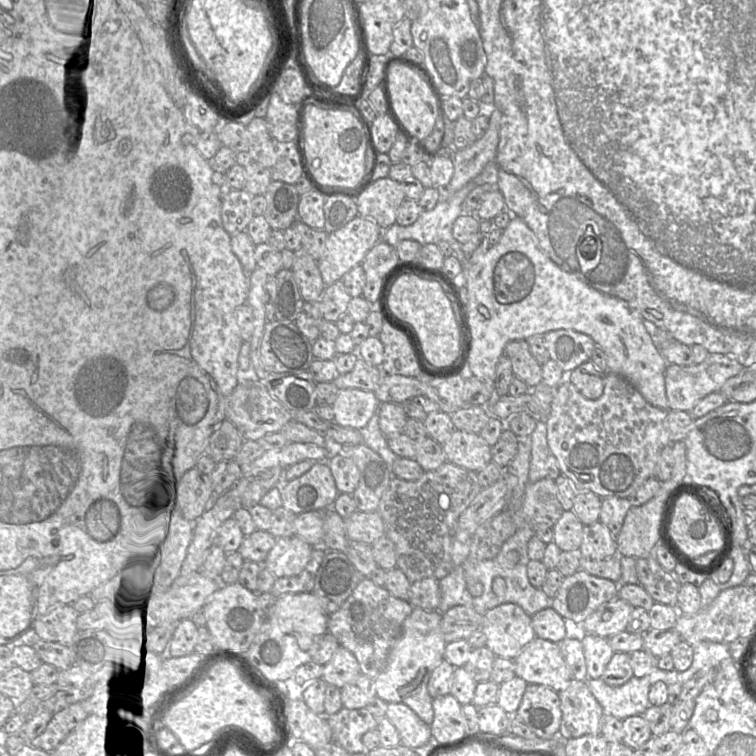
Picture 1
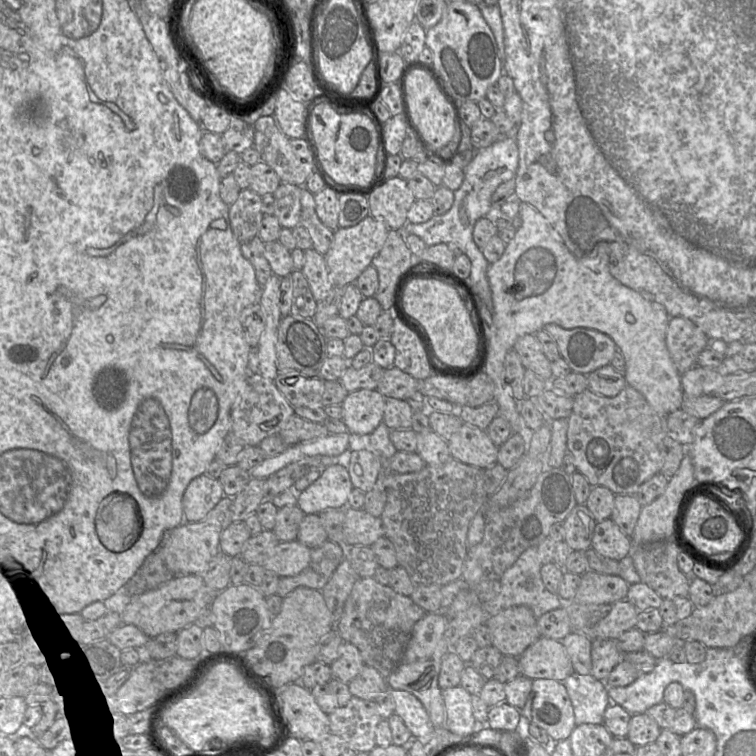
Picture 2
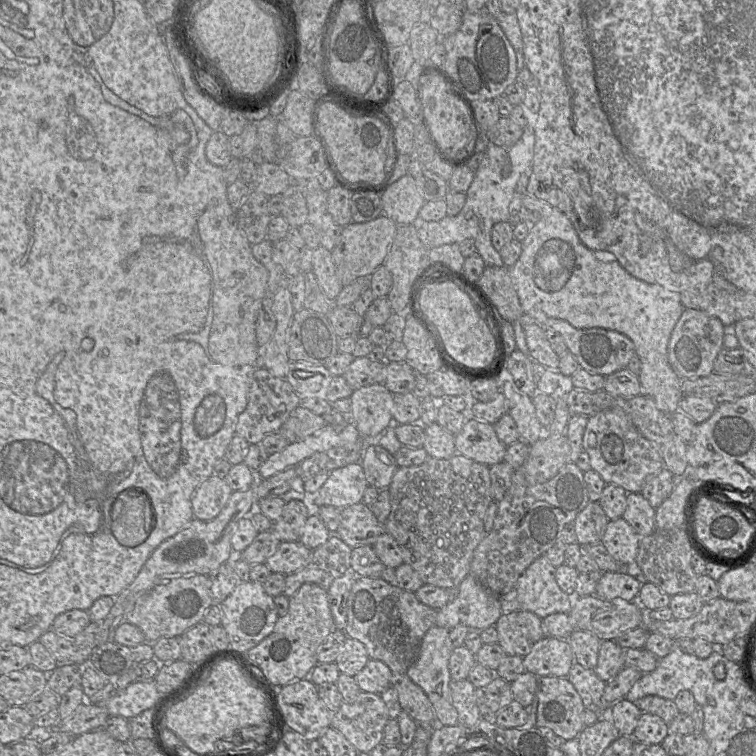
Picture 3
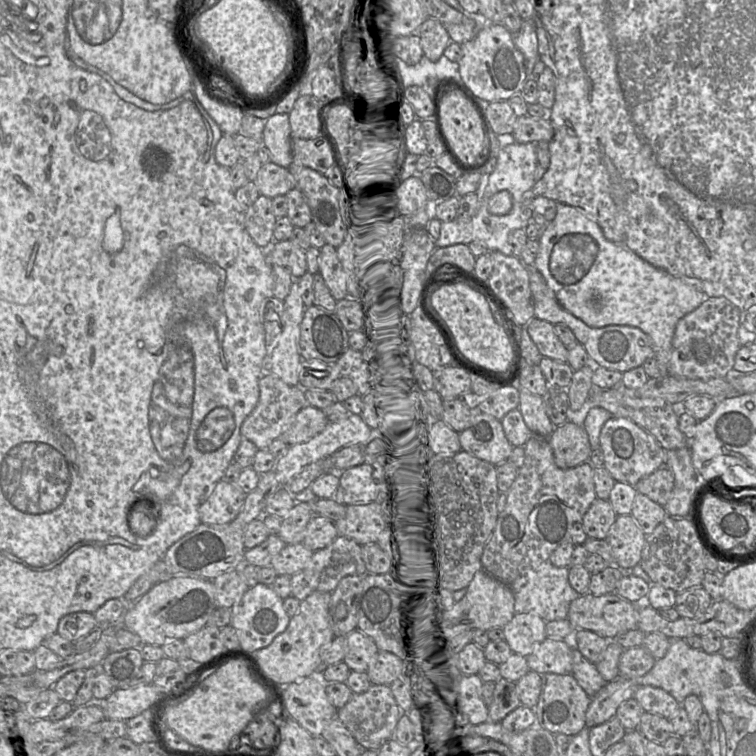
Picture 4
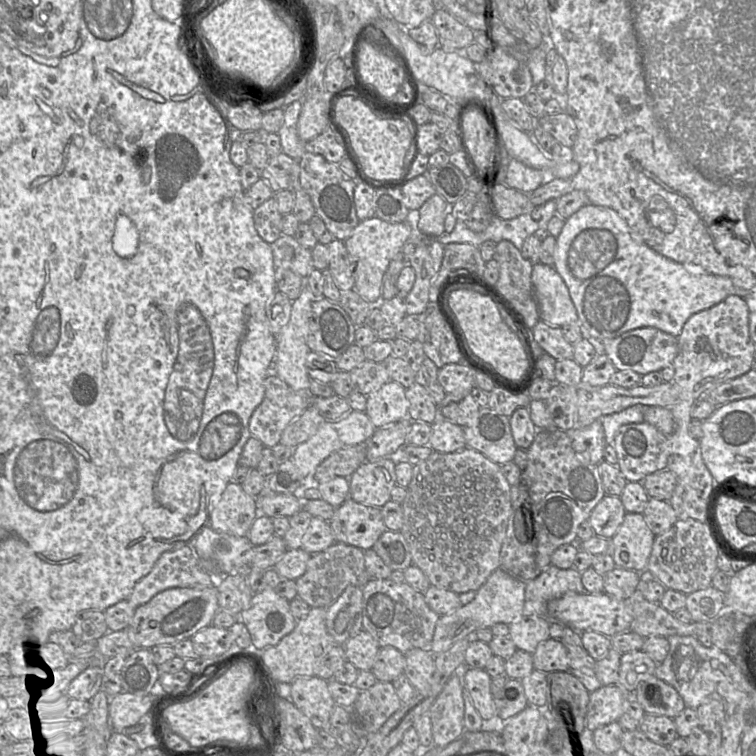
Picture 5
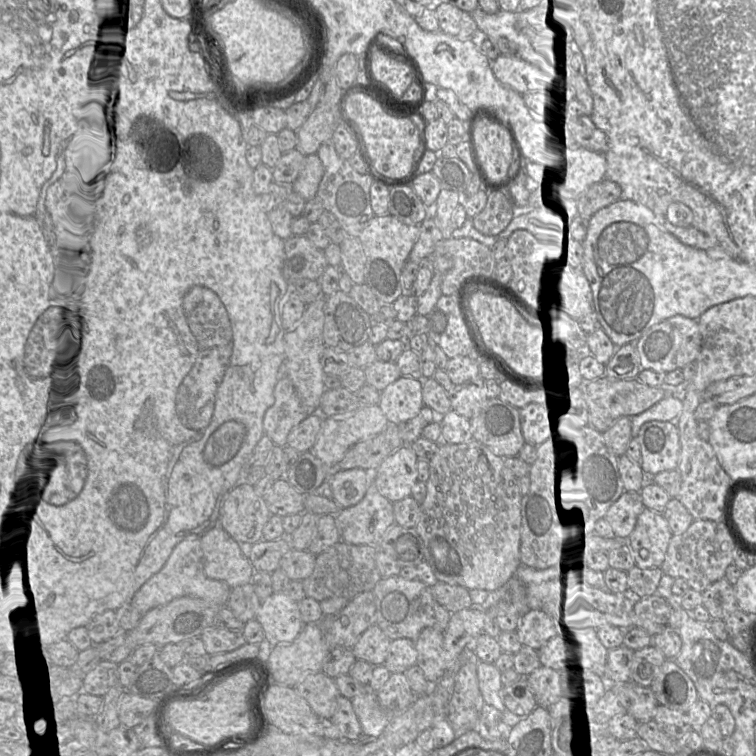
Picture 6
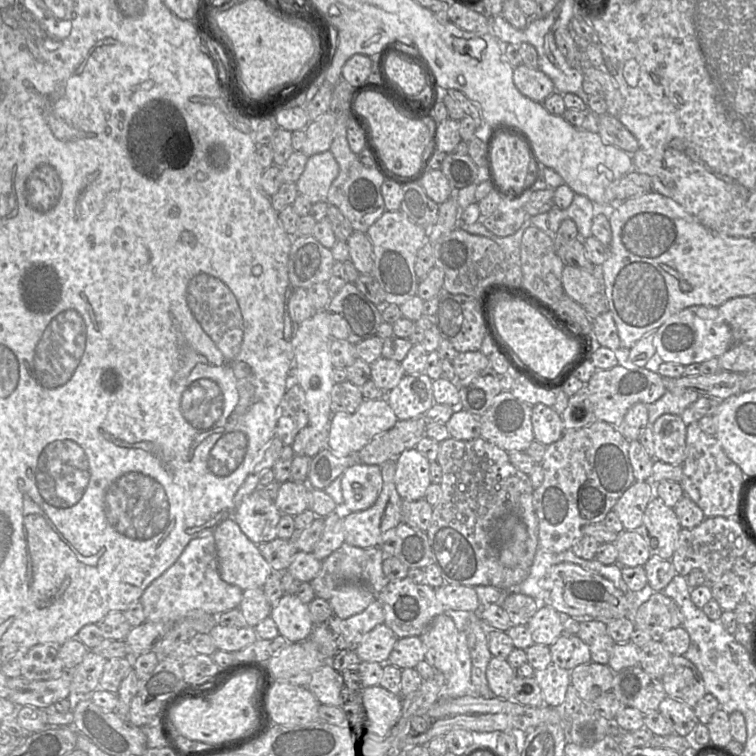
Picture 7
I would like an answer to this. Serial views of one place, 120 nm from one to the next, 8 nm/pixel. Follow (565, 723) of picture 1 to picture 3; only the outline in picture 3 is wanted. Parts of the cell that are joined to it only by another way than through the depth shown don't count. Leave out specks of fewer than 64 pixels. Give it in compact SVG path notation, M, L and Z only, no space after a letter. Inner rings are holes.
M574 663L567 677L580 695L583 705L592 712L603 712L608 717L608 710L602 709L602 695L606 682L601 680L594 669L587 669Z

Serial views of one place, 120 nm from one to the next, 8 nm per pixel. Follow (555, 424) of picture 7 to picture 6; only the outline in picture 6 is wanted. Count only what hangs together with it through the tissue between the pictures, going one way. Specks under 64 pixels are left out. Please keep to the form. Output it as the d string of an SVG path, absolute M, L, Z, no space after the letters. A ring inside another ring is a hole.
M535 405L520 409L521 430L525 443L538 446L549 438L552 427L545 411Z

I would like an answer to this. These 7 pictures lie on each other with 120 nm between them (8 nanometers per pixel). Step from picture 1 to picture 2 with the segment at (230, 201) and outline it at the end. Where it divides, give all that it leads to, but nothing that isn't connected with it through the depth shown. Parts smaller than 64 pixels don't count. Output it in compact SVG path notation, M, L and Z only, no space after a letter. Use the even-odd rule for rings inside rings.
M242 189L237 200L229 206L229 222L231 230L242 244L257 237L262 213L262 197L250 189Z

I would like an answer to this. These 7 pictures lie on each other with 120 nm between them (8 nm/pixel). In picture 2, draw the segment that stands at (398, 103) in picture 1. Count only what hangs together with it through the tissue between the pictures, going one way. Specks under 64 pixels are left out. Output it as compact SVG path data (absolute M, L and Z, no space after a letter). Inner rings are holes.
M413 70L405 80L405 92L411 118L423 138L434 149L447 146L454 137L456 121L460 115L445 96L436 78L428 72Z

